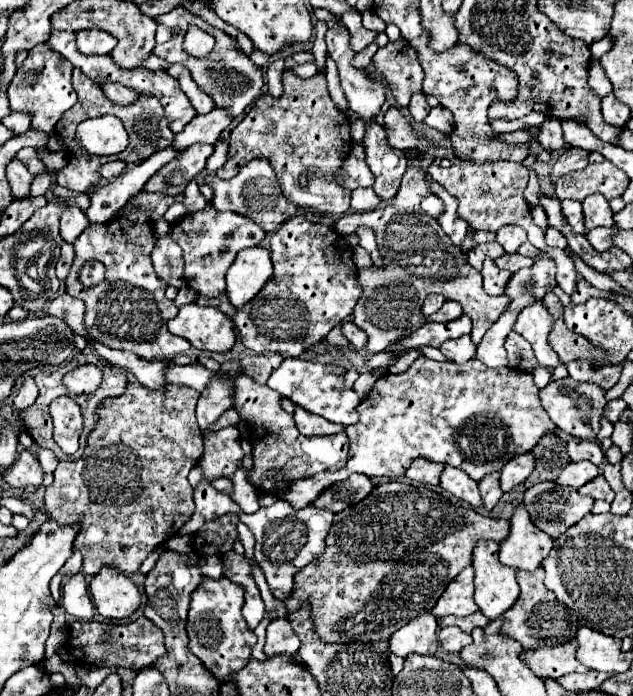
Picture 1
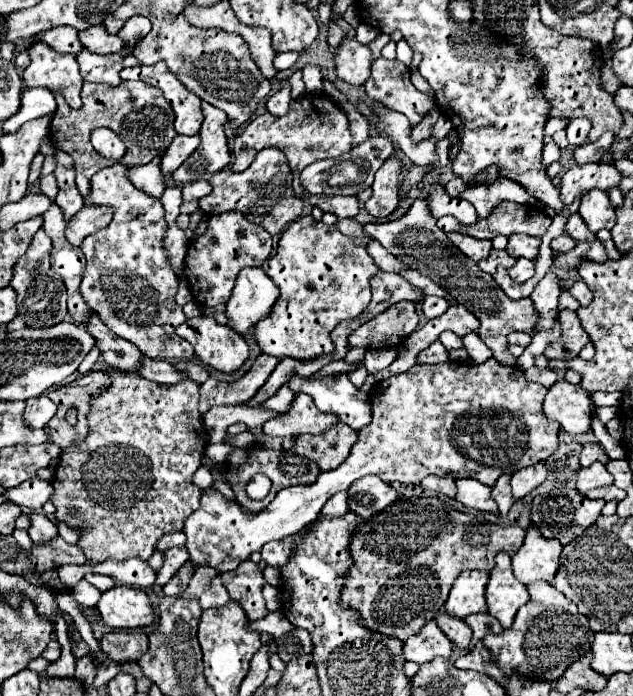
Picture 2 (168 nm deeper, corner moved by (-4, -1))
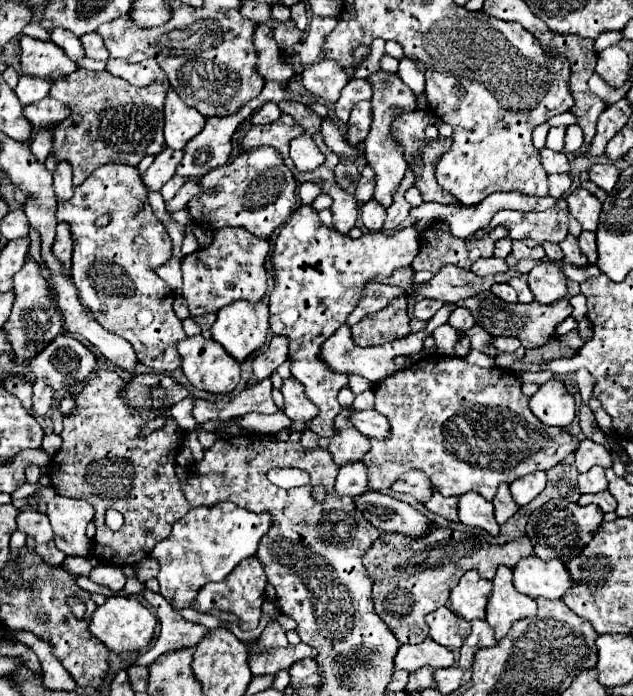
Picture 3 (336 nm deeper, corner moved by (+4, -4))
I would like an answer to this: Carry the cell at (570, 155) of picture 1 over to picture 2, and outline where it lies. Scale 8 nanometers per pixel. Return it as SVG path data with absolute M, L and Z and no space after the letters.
M604 133L598 141L594 143L584 143L580 147L574 149L574 161L576 163L598 163L606 153L608 153L608 147L614 139L614 133Z

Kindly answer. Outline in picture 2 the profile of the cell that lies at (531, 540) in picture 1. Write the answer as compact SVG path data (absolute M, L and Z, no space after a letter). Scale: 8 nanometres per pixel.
M530 525L526 529L526 539L518 553L512 555L512 569L520 583L530 585L532 581L548 581L552 583L556 569L558 569L558 557L560 557L562 545L554 539L540 537L540 531Z

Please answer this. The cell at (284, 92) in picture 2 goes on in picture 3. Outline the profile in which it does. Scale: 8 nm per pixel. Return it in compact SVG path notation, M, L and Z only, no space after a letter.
M268 102L268 104L264 104L264 106L254 114L252 124L270 124L270 122L278 120L280 114L282 114L280 108L278 108L274 102Z

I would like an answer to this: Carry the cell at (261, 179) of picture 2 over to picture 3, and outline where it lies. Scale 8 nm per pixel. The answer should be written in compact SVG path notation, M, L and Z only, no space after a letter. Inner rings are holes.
M252 148L242 152L230 164L224 164L204 178L200 178L200 196L188 202L188 212L198 226L218 230L226 226L246 228L248 232L268 238L278 226L282 226L296 208L296 180L294 174L284 164L282 156L270 148ZM216 188L216 194L206 194L204 190Z

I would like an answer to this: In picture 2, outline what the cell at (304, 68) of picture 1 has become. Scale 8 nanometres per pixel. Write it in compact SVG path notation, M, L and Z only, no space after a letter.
M294 71L294 75L290 77L290 85L292 85L292 97L300 97L306 93L304 89L304 81L302 81L302 71Z

